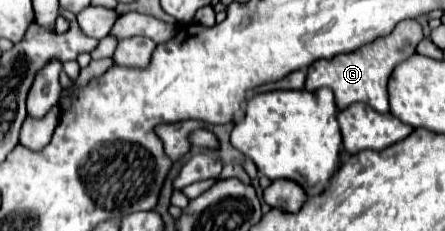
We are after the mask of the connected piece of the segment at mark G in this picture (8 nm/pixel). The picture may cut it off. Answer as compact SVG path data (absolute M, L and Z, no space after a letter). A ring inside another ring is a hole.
M402 21L396 25L396 29L386 35L386 37L378 37L372 43L366 43L364 47L352 51L352 53L342 53L342 55L334 55L332 59L318 59L308 67L308 75L306 75L306 89L308 91L316 91L320 87L330 87L334 91L334 99L338 109L346 109L350 103L362 101L368 103L370 107L374 107L380 113L388 111L388 77L394 71L394 67L408 59L408 55L412 55L416 51L416 45L424 39L422 33L422 25L418 21Z

